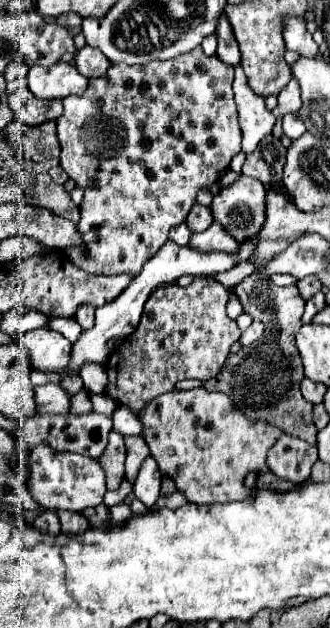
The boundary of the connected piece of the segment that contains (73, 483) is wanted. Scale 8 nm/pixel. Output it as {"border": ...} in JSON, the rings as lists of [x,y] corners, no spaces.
{"border":[[[37,446],[29,452],[29,468],[23,474],[29,484],[31,496],[47,510],[69,510],[69,512],[83,512],[85,508],[95,508],[103,502],[107,492],[105,488],[105,474],[101,472],[95,458],[77,456],[77,454],[57,454],[49,452],[45,446]]]}

